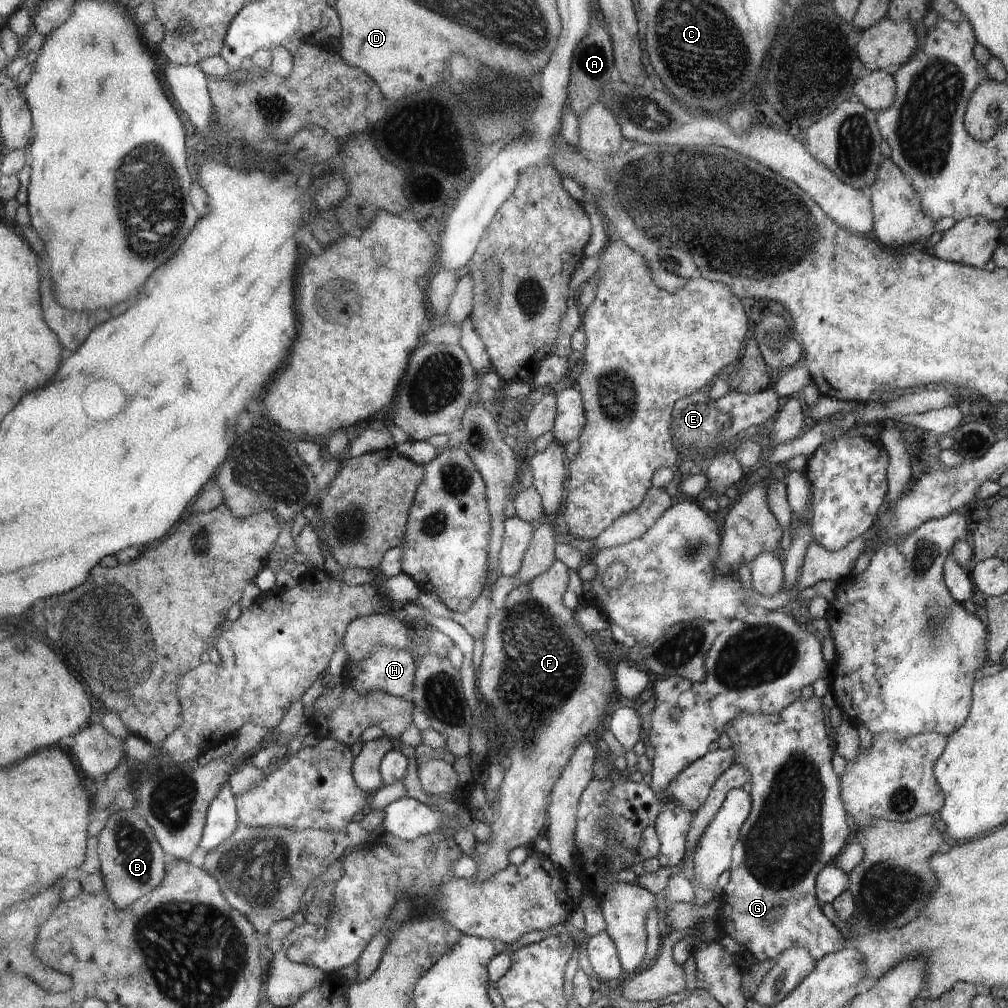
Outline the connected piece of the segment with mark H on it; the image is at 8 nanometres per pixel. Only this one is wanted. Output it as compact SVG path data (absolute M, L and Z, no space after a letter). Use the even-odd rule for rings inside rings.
M383 646L373 652L373 656L365 658L363 662L354 664L353 670L347 668L345 676L351 680L351 684L359 694L369 694L369 692L385 692L391 696L402 699L410 699L416 679L418 654L413 650L397 650L393 646Z

